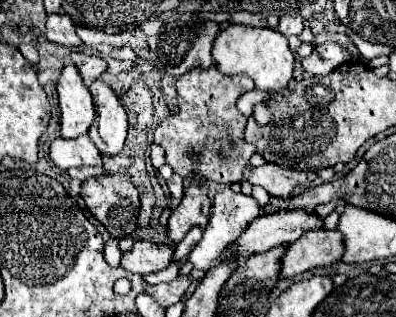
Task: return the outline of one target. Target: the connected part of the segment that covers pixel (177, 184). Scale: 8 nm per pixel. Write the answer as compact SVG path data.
M174 174L168 181L167 186L170 190L170 193L176 201L180 201L184 194L183 179L177 174Z

